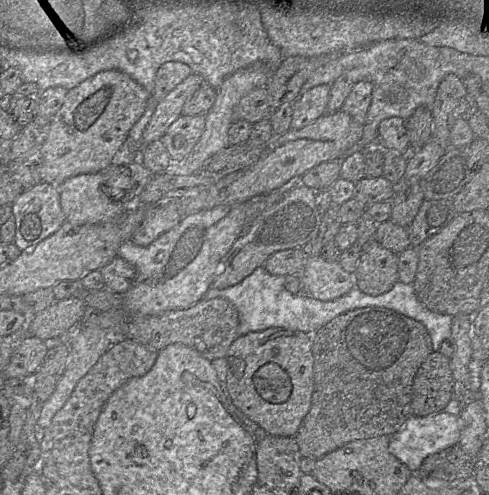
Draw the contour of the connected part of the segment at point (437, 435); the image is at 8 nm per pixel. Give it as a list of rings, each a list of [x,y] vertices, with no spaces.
[[[441,411],[426,417],[411,415],[402,429],[390,436],[389,451],[411,472],[417,472],[427,457],[459,444],[461,431],[461,419],[455,411]]]

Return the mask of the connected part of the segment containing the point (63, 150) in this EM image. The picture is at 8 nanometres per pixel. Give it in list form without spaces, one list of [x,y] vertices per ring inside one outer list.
[[[118,70],[99,72],[68,90],[63,105],[50,120],[50,129],[41,148],[42,182],[59,186],[71,177],[107,169],[113,164],[113,158],[129,131],[142,116],[150,97],[151,93],[142,85]]]

